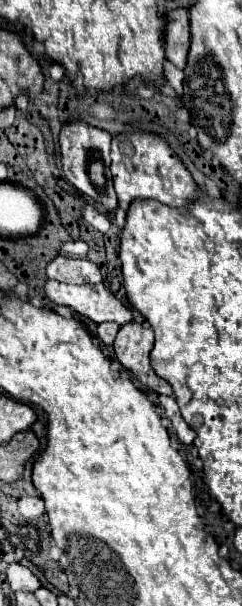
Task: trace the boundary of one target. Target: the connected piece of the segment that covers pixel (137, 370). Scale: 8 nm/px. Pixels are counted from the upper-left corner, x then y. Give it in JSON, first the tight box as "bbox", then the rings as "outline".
{"bbox":[113,323,173,395],"outline":[[[141,323],[123,325],[113,343],[117,361],[125,369],[129,369],[141,381],[141,385],[149,387],[155,393],[171,395],[173,393],[171,385],[165,379],[157,377],[149,363],[151,347],[153,347],[153,329]]]}

